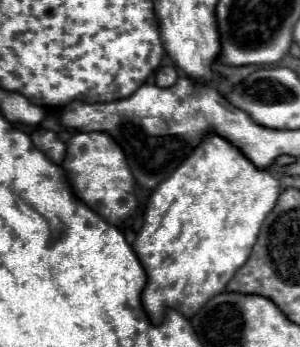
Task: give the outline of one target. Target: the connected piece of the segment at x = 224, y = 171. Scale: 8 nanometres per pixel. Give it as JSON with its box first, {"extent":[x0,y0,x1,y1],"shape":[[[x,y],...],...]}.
{"extent":[133,136,281,324],"shape":[[[207,136],[193,150],[193,154],[153,190],[144,213],[143,228],[133,242],[133,250],[147,272],[141,304],[149,314],[149,320],[159,324],[165,316],[165,308],[177,310],[189,318],[197,314],[205,302],[221,294],[233,274],[247,262],[259,228],[269,210],[273,210],[279,194],[281,188],[275,174],[253,166],[235,146],[231,146],[221,136]]]}

